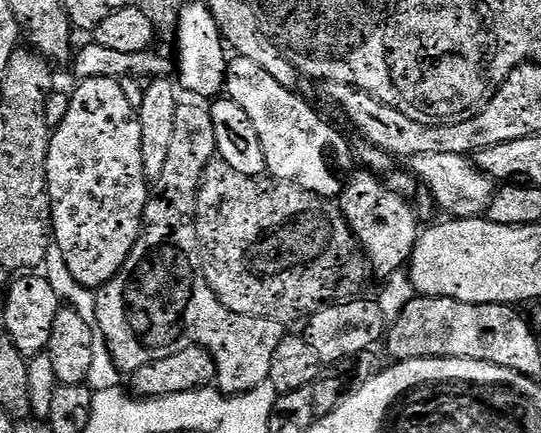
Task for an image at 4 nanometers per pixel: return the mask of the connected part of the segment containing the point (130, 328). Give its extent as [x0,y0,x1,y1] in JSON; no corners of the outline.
[94,104,286,395]

